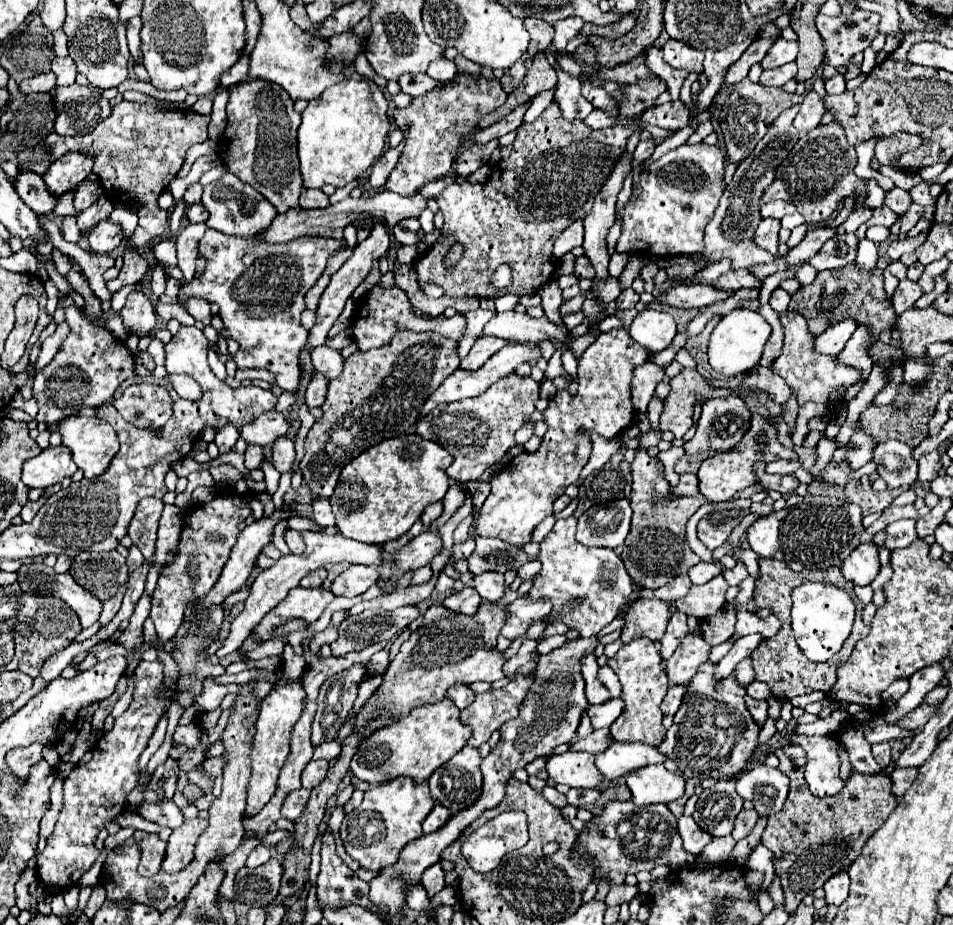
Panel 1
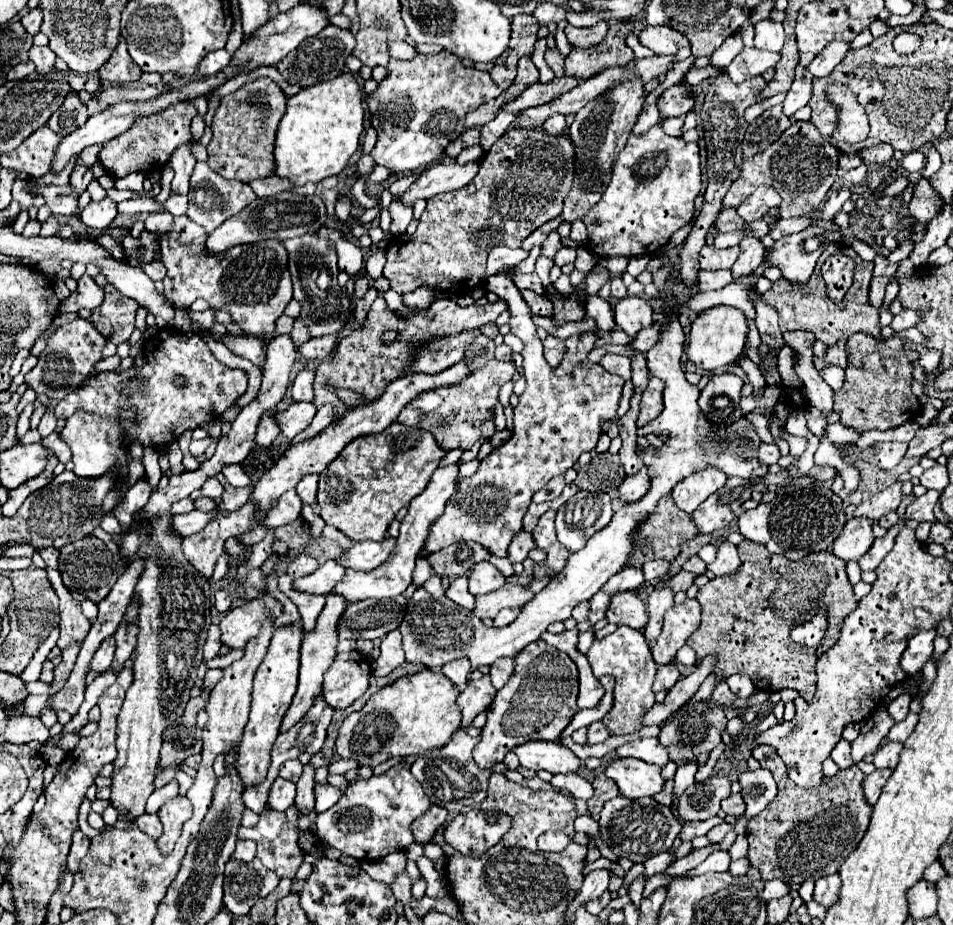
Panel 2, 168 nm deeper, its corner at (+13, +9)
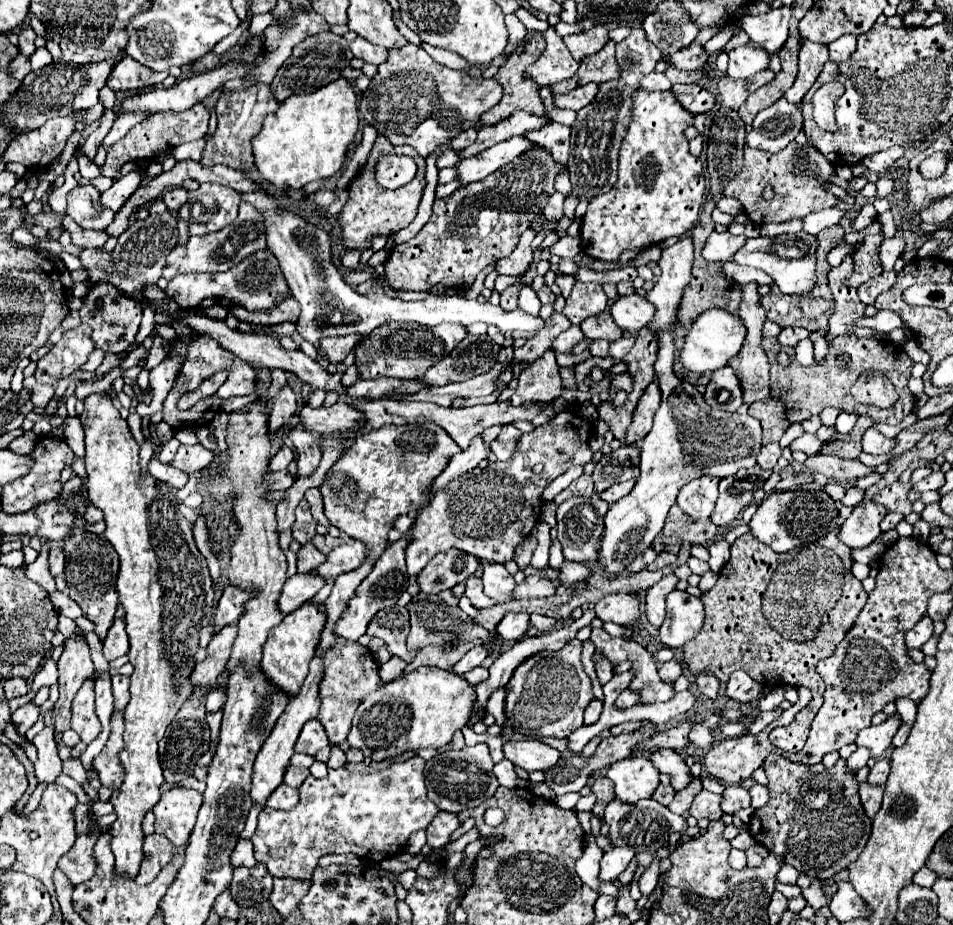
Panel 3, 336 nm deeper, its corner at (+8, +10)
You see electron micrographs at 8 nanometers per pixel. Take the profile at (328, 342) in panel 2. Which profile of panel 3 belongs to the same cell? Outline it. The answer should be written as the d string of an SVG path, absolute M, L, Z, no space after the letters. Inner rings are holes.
M335 336L335 338L323 338L319 342L321 350L325 352L325 356L331 360L331 362L339 362L339 360L345 360L345 356L353 350L355 342L359 340L361 336Z

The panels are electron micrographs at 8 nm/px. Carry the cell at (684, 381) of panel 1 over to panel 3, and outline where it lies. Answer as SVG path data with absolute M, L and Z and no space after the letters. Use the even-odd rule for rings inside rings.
M651 382L649 388L645 390L645 394L641 396L637 408L635 408L633 424L631 424L631 430L627 432L627 444L635 444L639 440L643 440L643 436L647 436L647 432L651 430L653 416L655 416L659 404L661 404L659 384Z

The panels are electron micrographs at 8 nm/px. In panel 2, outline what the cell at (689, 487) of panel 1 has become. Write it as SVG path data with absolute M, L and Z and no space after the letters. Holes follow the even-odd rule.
M642 467L636 475L630 475L622 481L622 485L618 487L618 493L616 493L616 501L620 501L620 503L636 501L646 493L648 487L650 487L650 477L648 477L646 469Z

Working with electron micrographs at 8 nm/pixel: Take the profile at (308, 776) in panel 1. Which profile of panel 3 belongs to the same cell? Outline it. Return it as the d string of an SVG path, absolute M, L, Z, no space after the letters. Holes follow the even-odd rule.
M289 766L287 770L285 770L285 776L283 776L283 782L285 784L289 784L289 786L293 786L293 788L297 788L297 786L301 786L303 784L303 780L309 776L311 772L307 770L307 768L297 768L297 766Z

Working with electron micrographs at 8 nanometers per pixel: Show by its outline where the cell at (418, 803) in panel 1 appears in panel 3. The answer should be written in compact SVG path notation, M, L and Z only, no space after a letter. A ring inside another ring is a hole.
M413 756L405 762L391 764L387 770L375 774L351 774L345 768L339 768L339 770L329 770L327 778L321 780L309 776L299 786L301 800L293 810L283 812L283 810L265 808L265 812L259 814L257 830L251 836L251 842L255 844L255 858L263 862L273 876L311 882L311 874L317 868L319 858L325 854L351 852L359 858L369 858L375 862L397 856L399 852L405 850L409 836L417 830L427 828L429 822L439 812L435 804L431 804L431 800L427 798L423 766L425 760Z

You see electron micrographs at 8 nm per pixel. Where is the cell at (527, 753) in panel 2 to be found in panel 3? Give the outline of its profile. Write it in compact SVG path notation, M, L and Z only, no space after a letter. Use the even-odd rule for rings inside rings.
M511 740L503 744L503 754L507 760L511 760L515 766L521 766L523 770L547 770L553 768L561 752L547 746L541 740Z

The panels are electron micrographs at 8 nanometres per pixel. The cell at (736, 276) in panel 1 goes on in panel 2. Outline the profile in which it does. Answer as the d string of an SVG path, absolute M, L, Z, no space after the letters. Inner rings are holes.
M704 245L700 251L700 267L702 269L730 269L734 261L738 259L740 247L728 247L728 249L716 249L714 245Z

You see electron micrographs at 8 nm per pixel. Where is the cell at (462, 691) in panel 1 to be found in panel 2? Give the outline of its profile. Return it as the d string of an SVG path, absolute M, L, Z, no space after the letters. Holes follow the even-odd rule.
M466 657L450 661L442 667L442 673L462 691L466 689L466 675L470 673L470 661L466 661Z

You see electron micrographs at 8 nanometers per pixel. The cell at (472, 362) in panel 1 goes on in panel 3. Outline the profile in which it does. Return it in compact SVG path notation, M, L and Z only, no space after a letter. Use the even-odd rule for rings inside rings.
M385 322L375 332L371 332L369 340L357 348L359 372L363 378L417 378L427 372L433 364L447 358L455 346L467 336L467 328L461 324L439 324L439 326L419 326L409 322Z

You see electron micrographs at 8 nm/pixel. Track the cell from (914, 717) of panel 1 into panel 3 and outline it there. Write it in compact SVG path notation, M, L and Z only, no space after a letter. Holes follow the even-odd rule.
M857 748L857 750L847 758L847 764L849 764L851 770L859 770L859 768L863 768L863 766L867 764L869 758L871 758L871 754L869 754L867 748Z

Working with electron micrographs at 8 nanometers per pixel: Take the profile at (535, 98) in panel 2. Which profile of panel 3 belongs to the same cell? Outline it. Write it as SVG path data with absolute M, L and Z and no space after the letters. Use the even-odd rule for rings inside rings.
M585 84L575 88L573 92L567 94L553 94L553 104L559 108L569 108L569 110L581 110L583 106L587 106L597 94L597 86L595 84Z

